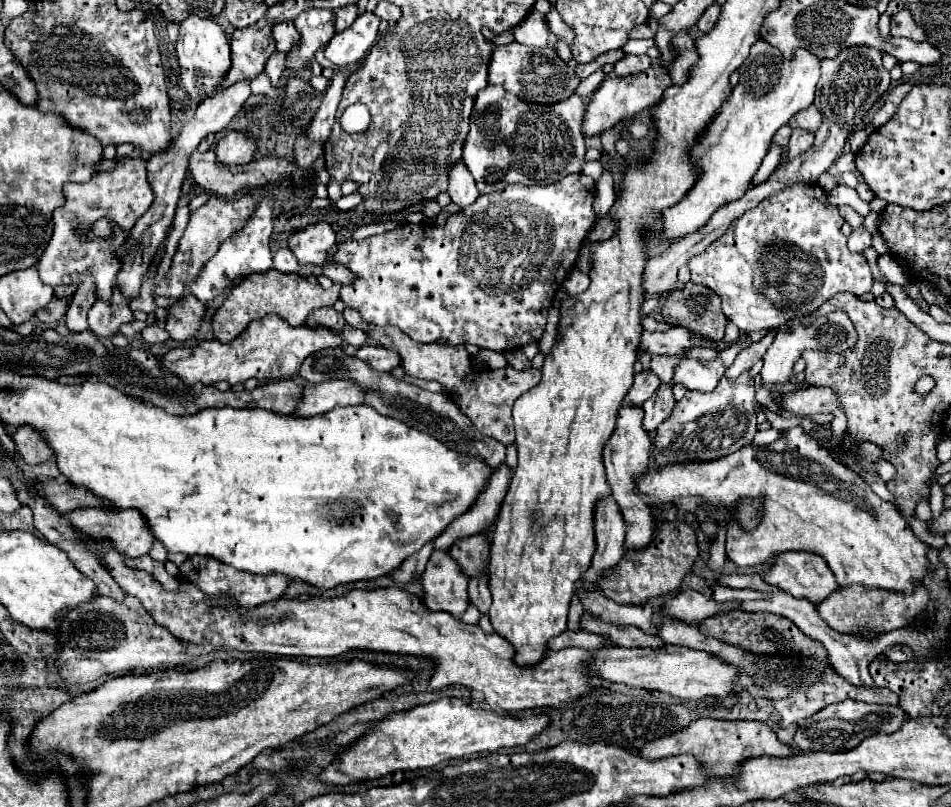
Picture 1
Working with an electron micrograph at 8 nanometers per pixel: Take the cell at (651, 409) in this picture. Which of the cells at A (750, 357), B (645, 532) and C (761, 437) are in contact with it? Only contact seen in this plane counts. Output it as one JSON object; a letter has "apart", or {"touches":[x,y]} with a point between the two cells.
{"A":"apart","B":{"touches":[642,422]},"C":"apart"}

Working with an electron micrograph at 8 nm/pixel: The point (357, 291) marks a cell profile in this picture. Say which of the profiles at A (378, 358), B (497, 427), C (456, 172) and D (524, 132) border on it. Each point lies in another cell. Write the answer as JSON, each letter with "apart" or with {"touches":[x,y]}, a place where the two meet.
{"A":"apart","B":{"touches":[392,325]},"C":{"touches":[472,202]},"D":{"touches":[531,185]}}

